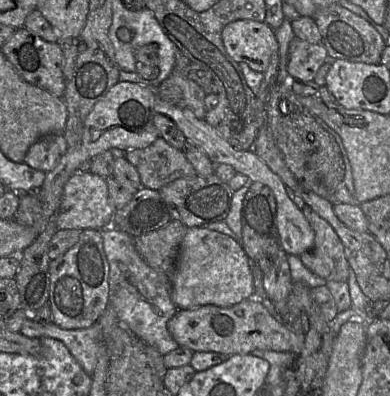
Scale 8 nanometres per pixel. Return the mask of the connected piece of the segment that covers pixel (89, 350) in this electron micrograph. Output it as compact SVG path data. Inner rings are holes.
M27 318L20 333L29 338L50 337L62 341L90 376L96 369L99 357L109 354L109 338L97 323L83 329L63 329L54 323L40 325Z

